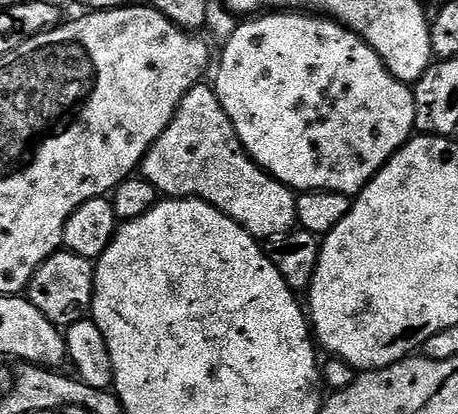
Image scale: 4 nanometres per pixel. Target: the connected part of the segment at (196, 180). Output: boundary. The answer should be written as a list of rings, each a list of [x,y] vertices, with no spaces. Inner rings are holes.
[[[201,84],[186,92],[166,132],[148,149],[142,176],[168,198],[201,198],[209,202],[257,240],[287,234],[297,225],[297,195],[292,187],[284,186],[257,166],[244,151],[211,85]]]

